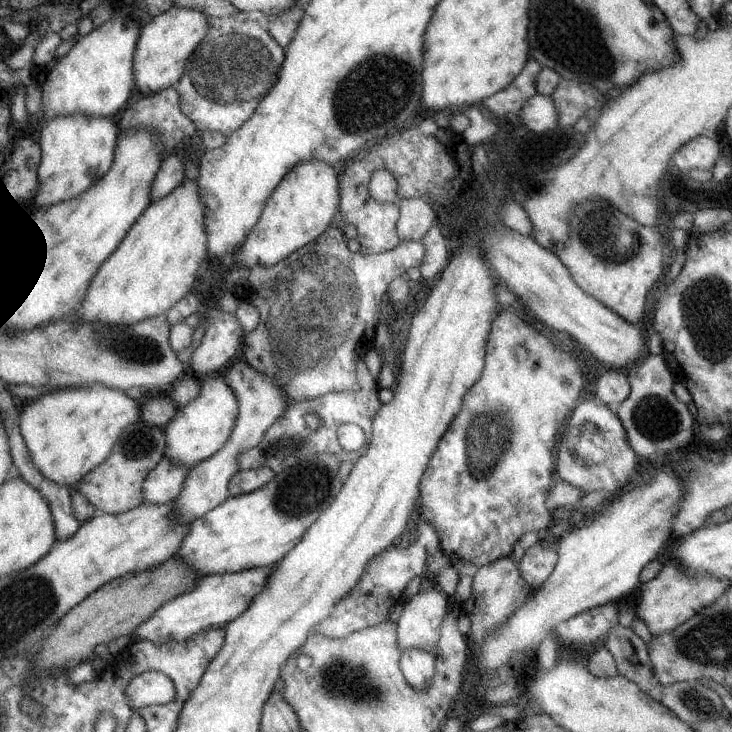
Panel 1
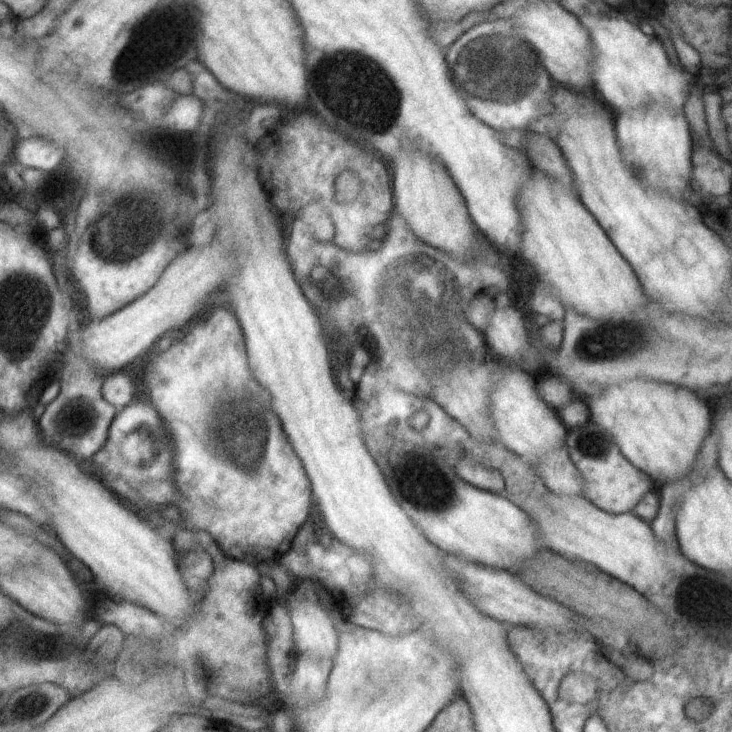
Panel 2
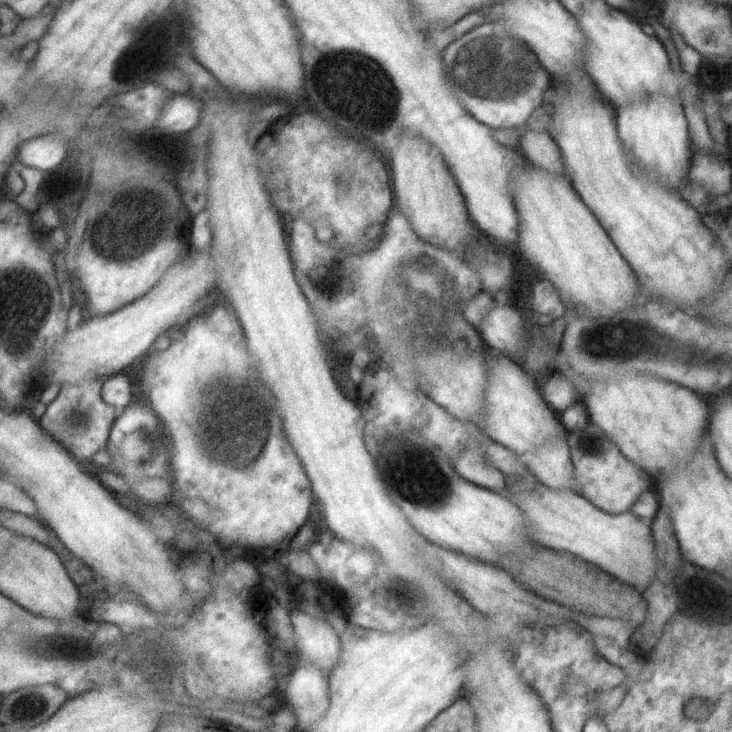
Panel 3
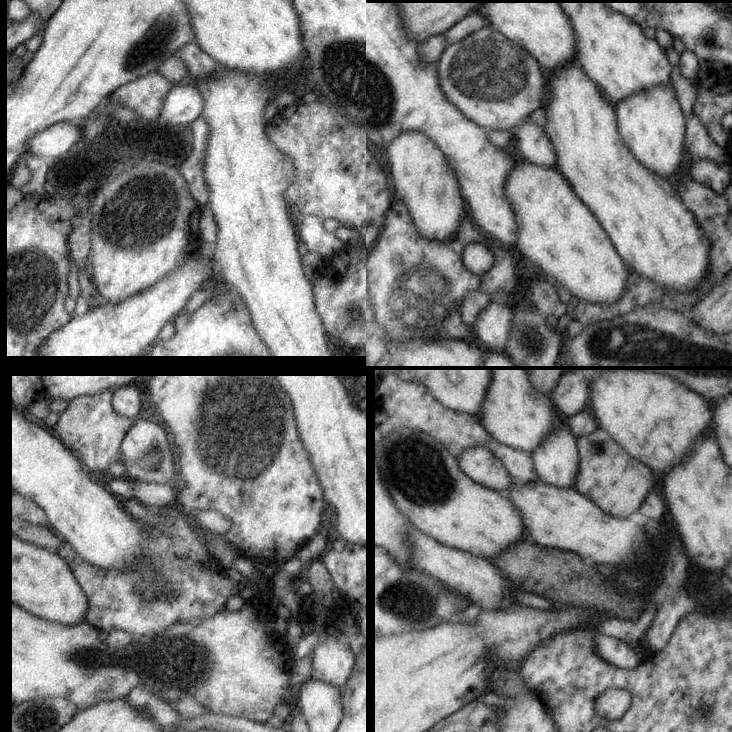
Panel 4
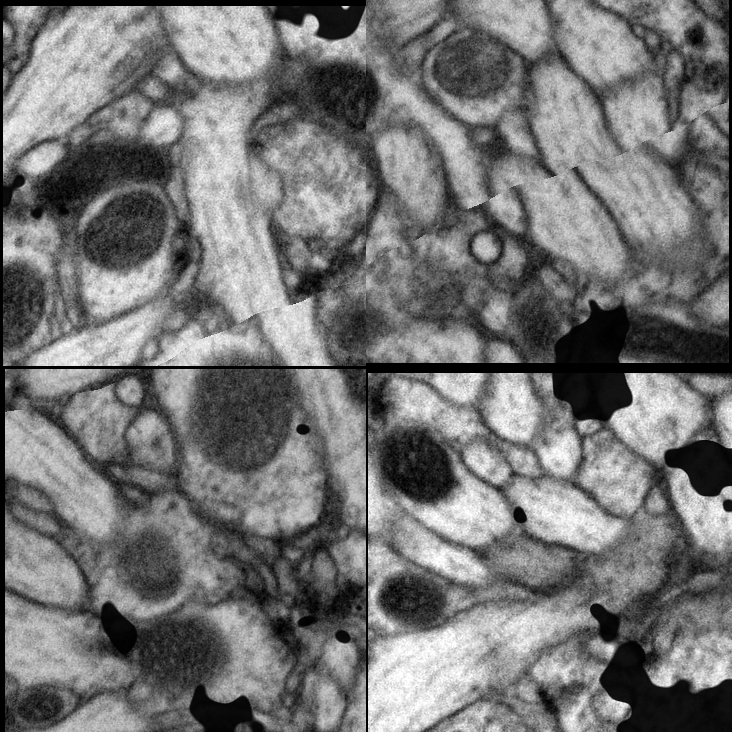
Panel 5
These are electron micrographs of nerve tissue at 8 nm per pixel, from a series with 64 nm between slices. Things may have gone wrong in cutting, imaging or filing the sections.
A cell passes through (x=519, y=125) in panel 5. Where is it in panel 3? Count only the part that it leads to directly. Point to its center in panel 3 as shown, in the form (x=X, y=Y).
(x=538, y=148)

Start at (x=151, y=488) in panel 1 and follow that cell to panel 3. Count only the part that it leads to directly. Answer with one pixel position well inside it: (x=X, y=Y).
(x=551, y=465)

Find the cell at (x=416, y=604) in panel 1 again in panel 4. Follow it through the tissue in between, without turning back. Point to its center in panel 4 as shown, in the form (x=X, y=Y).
(x=331, y=662)

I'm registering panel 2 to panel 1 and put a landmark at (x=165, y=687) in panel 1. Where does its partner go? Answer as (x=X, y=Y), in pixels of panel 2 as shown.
(x=566, y=687)

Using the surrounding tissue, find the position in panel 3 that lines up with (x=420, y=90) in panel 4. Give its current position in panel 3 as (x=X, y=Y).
(x=421, y=87)

